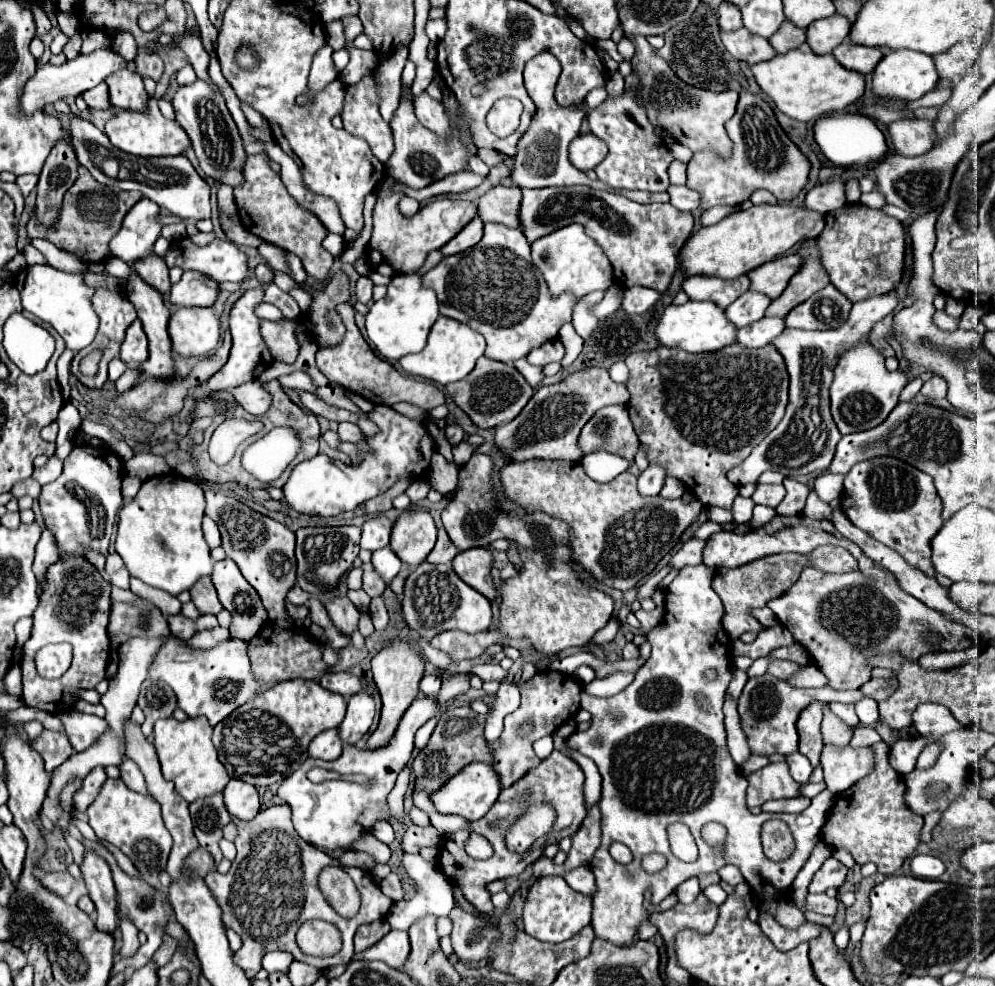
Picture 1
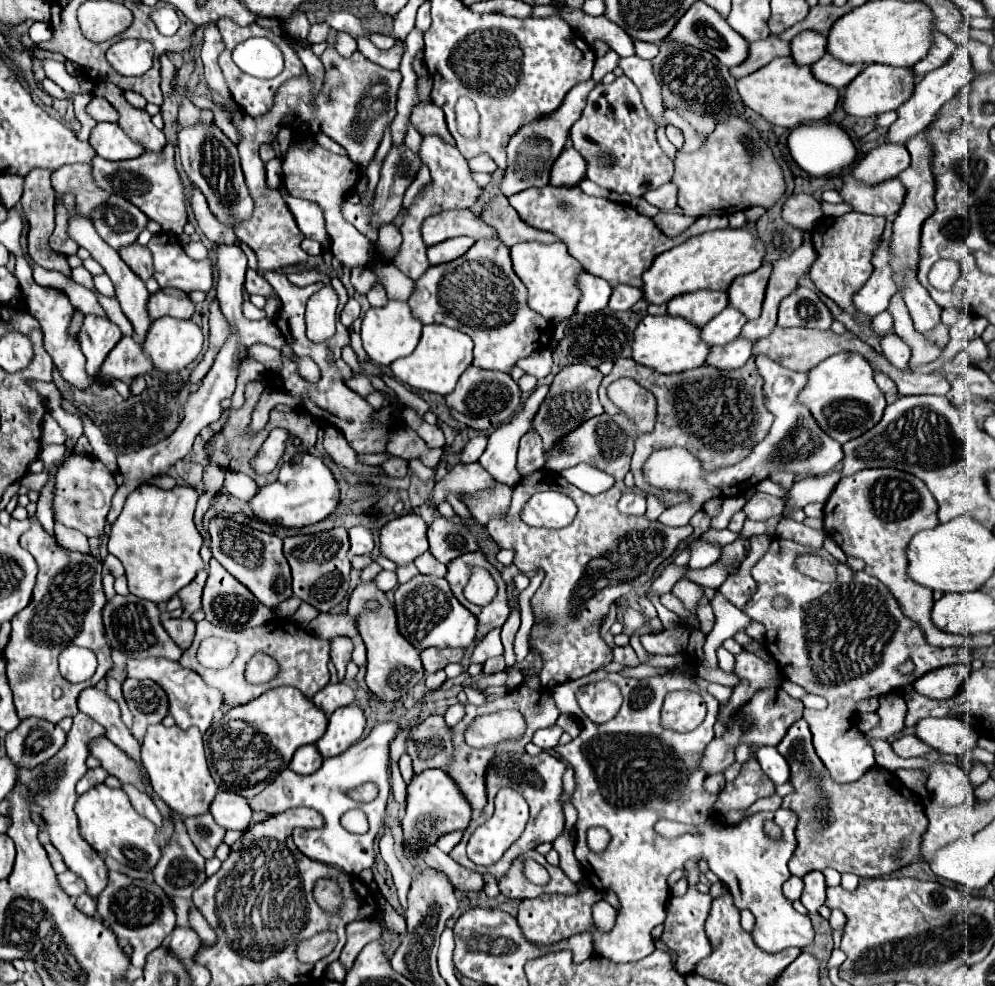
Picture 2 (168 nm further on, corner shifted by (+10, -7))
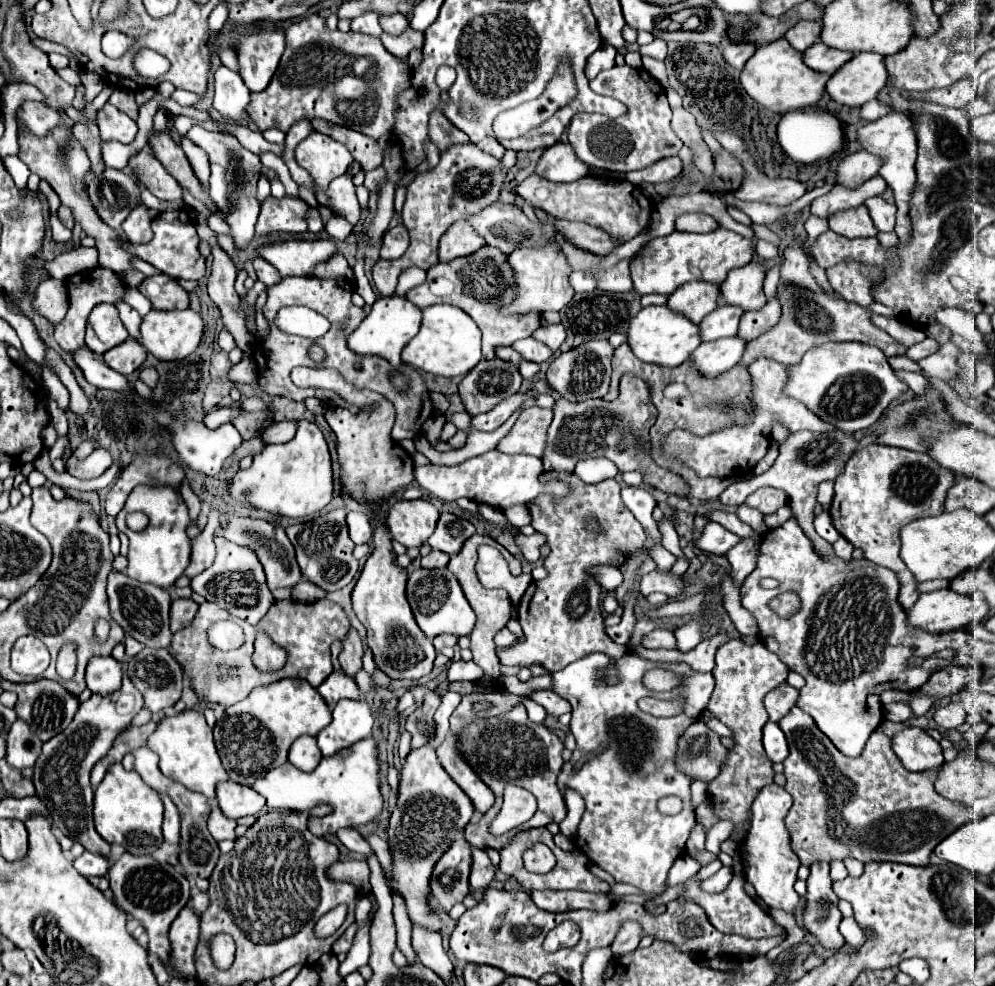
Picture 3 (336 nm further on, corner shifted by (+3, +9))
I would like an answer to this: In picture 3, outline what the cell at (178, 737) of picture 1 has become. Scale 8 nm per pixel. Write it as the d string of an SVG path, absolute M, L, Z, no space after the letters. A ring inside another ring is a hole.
M183 710L175 716L165 716L157 722L157 730L149 736L147 744L151 750L159 754L159 768L167 778L183 784L193 792L203 794L207 800L215 798L217 782L229 778L225 768L221 766L221 758L217 754L211 728L199 710Z

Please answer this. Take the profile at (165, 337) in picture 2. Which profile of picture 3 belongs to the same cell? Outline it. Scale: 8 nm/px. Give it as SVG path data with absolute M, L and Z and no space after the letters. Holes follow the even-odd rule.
M151 310L141 324L141 344L151 352L157 360L181 360L189 356L203 338L203 318L187 310Z

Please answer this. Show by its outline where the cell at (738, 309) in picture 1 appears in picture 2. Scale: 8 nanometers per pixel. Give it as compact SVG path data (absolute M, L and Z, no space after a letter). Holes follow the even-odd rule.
M728 306L702 328L702 340L708 346L724 346L740 336L744 324L746 316L742 316L742 312L738 312L736 308Z

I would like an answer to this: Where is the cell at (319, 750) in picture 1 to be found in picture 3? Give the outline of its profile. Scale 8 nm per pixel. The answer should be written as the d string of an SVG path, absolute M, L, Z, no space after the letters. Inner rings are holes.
M301 736L293 742L289 750L289 762L301 770L315 770L317 764L321 762L323 754L317 746L317 740L313 736Z

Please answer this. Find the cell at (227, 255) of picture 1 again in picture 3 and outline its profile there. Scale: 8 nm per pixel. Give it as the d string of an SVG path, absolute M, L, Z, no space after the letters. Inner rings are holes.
M183 210L177 212L161 212L153 218L153 240L149 244L129 244L129 250L153 264L159 272L169 274L173 278L181 278L181 280L201 280L205 276L205 258L200 254L198 245L200 238L198 238L195 226L191 222L187 222L187 216Z

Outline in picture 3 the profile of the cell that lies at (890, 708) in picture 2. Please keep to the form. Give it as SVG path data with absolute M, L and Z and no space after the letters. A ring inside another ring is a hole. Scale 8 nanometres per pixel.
M793 706L789 710L789 714L779 722L779 726L785 732L787 742L789 742L789 756L783 762L785 778L787 778L785 790L793 796L793 806L791 806L785 822L787 822L787 828L791 832L791 848L799 856L803 866L811 866L813 862L819 862L819 860L825 860L825 862L845 860L849 856L855 858L855 860L861 860L861 862L875 862L875 860L883 862L885 860L885 862L901 862L901 864L911 864L911 866L925 866L925 864L929 864L929 856L931 856L933 848L941 840L945 840L945 836L953 834L961 824L965 824L965 822L969 822L973 818L971 812L965 812L965 808L961 808L961 804L949 804L949 800L945 800L943 796L937 796L937 792L933 790L933 776L937 776L937 770L933 770L933 772L909 772L907 768L903 768L901 760L897 758L897 754L891 748L891 738L883 730L875 730L873 732L873 736L869 738L861 758L847 758L833 746L833 742L827 736L821 736L821 730L813 724L811 716L807 712L801 712L799 706Z

